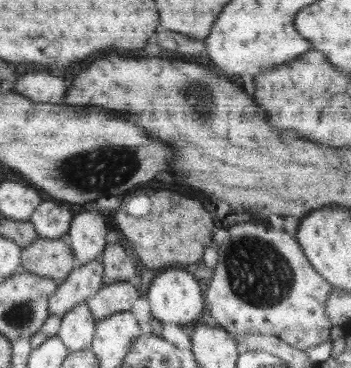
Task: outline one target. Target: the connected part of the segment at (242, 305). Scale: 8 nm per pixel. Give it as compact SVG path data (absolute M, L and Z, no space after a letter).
M262 221L261 224L236 224L228 230L228 238L218 248L218 264L203 297L212 318L228 333L236 334L236 337L238 334L268 335L271 339L277 337L290 347L308 351L330 339L333 324L326 314L325 302L332 290L334 288L314 271L295 236Z

